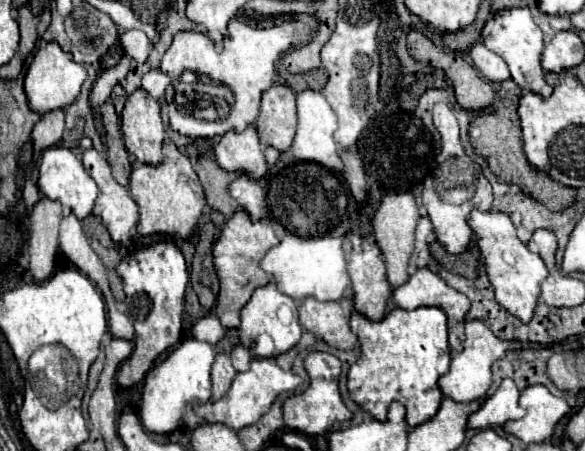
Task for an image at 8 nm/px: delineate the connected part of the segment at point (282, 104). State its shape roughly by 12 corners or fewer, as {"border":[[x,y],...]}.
{"border":[[262,92],[256,130],[280,152],[296,134],[296,94]]}

